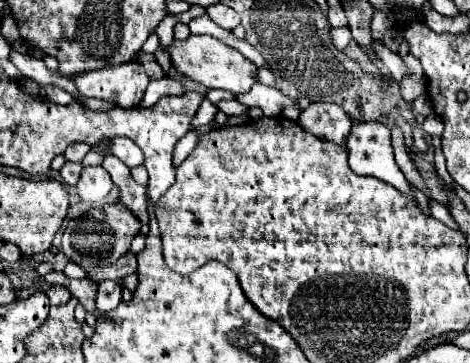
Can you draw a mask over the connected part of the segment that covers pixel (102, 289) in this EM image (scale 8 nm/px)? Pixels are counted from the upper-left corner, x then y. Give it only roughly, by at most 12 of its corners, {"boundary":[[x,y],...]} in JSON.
{"boundary":[[113,280],[97,284],[97,310],[115,310],[121,302],[121,288]]}

